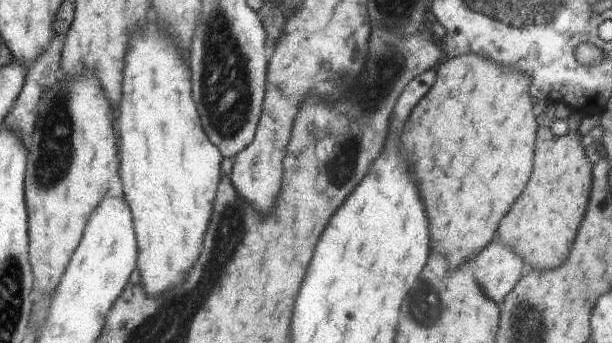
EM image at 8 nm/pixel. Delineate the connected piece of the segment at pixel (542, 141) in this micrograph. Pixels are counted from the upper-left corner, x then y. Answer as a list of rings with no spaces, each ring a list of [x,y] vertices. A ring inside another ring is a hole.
[[[549,127],[537,129],[534,171],[518,203],[512,205],[498,227],[500,241],[512,247],[528,267],[558,267],[576,239],[590,197],[593,169],[580,139],[580,134],[556,138]]]

